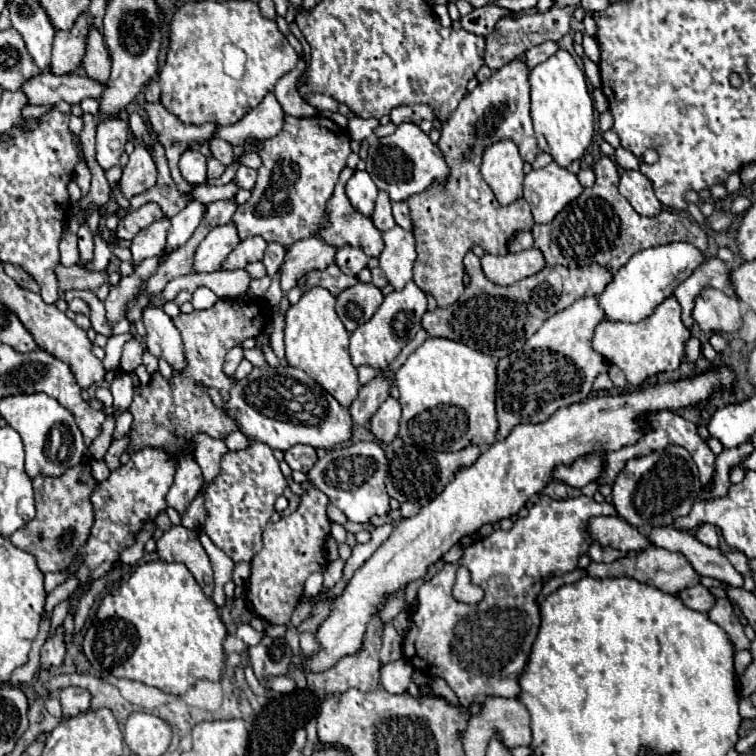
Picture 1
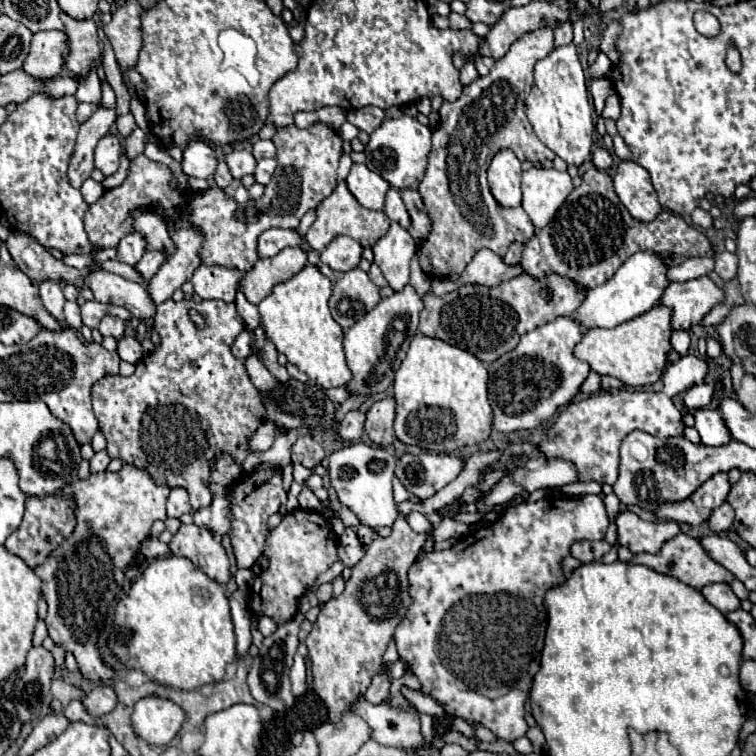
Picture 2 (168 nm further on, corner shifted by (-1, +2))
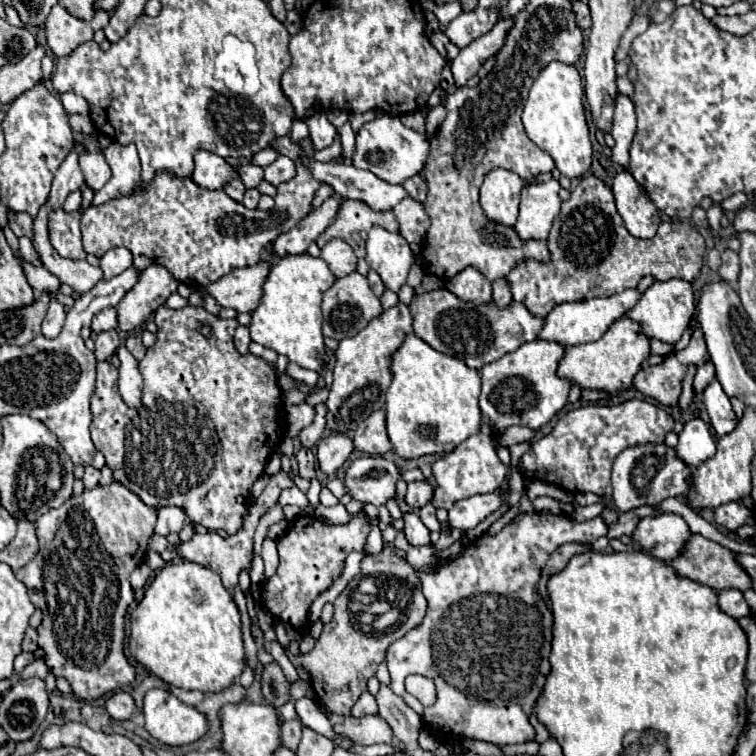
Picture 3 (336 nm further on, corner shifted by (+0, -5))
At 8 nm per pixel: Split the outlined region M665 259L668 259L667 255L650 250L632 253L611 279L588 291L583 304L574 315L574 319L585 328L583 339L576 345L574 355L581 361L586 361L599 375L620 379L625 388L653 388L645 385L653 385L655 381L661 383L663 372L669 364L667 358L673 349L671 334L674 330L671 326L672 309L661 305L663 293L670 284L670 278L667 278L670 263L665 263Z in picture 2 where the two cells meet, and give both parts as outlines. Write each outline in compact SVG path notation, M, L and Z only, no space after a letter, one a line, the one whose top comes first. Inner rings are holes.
M650 250L632 253L611 279L604 282L604 285L598 285L588 291L574 319L585 329L595 327L612 329L657 307L661 304L663 293L670 284L670 278L667 278L670 263L669 261L665 263L665 259L668 259L667 255Z
M666 305L657 307L621 323L612 329L602 327L586 328L583 339L576 345L574 355L586 361L593 371L599 375L608 375L620 379L625 388L647 389L653 388L645 385L661 383L663 372L668 366L671 347L671 334L674 332L671 326L673 311Z

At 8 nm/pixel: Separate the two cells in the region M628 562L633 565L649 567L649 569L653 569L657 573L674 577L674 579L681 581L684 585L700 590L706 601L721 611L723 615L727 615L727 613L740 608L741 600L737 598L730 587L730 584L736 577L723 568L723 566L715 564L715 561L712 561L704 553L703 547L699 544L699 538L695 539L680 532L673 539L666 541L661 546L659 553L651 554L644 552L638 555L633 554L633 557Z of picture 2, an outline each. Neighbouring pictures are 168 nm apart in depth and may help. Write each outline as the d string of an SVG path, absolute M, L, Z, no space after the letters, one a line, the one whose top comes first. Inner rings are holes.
M679 533L679 535L669 539L666 543L661 546L659 553L639 553L631 557L628 561L629 564L633 565L643 565L653 569L657 573L662 575L667 575L669 577L674 577L674 579L681 581L684 585L689 585L689 587L701 590L705 585L710 583L727 583L731 584L736 577L732 575L723 566L715 564L715 561L709 558L708 555L704 553L703 547L699 544L699 538L689 537L686 534Z
M710 583L701 588L701 594L706 601L716 607L723 615L740 608L740 599L727 583Z

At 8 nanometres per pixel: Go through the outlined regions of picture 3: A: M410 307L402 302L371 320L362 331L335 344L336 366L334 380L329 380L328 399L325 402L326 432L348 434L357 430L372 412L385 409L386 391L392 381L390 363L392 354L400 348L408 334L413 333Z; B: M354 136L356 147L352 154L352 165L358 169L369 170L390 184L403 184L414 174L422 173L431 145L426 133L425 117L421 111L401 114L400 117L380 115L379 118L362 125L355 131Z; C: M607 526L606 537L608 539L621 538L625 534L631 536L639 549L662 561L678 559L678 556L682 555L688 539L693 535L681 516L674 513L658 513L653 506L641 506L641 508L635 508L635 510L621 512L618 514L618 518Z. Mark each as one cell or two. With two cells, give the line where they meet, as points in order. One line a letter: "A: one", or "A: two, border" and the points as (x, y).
A: one
B: two, border (399, 117), (406, 126), (426, 135)
C: two, border (657, 513), (644, 517), (636, 525), (631, 535)

